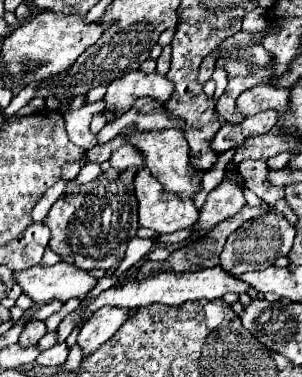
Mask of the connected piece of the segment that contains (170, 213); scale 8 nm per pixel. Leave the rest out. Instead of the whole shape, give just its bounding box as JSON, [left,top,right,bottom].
[135,168,199,234]

